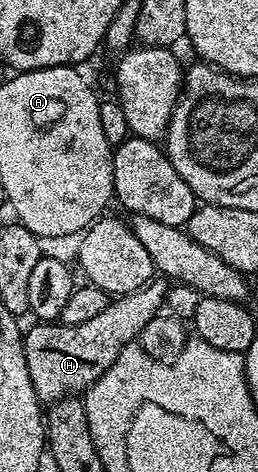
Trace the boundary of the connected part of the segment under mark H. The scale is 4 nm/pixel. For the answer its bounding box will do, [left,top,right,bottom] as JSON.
[23,277,169,405]

